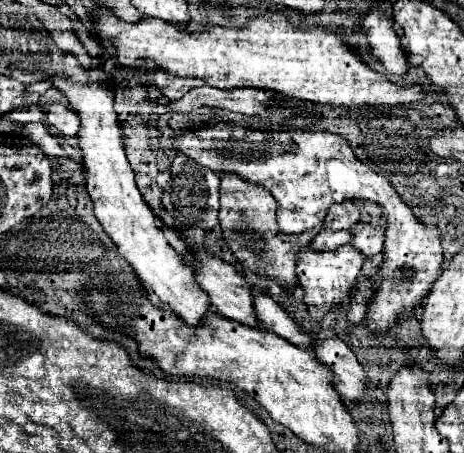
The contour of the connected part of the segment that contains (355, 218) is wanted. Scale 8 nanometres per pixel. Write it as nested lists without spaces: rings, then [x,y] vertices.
[[[343,201],[335,207],[331,207],[331,213],[327,215],[327,227],[329,229],[351,229],[355,223],[359,223],[361,213],[353,201]]]

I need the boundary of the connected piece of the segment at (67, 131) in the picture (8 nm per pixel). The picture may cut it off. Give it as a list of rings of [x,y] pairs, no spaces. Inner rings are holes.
[[[63,103],[45,105],[45,113],[47,113],[47,123],[53,125],[53,129],[57,129],[59,135],[73,137],[81,127],[79,113],[69,109],[69,105],[63,105]]]

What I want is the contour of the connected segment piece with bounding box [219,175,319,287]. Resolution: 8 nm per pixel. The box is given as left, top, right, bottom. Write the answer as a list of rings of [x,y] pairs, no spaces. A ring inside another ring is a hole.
[[[221,175],[221,207],[219,207],[219,229],[227,241],[227,247],[233,251],[237,261],[245,271],[257,275],[273,275],[279,285],[291,287],[297,281],[297,253],[319,233],[319,229],[309,229],[299,235],[283,235],[275,229],[275,211],[277,203],[269,191],[261,187],[251,187],[237,175]],[[241,247],[249,247],[255,253],[241,253]]]

